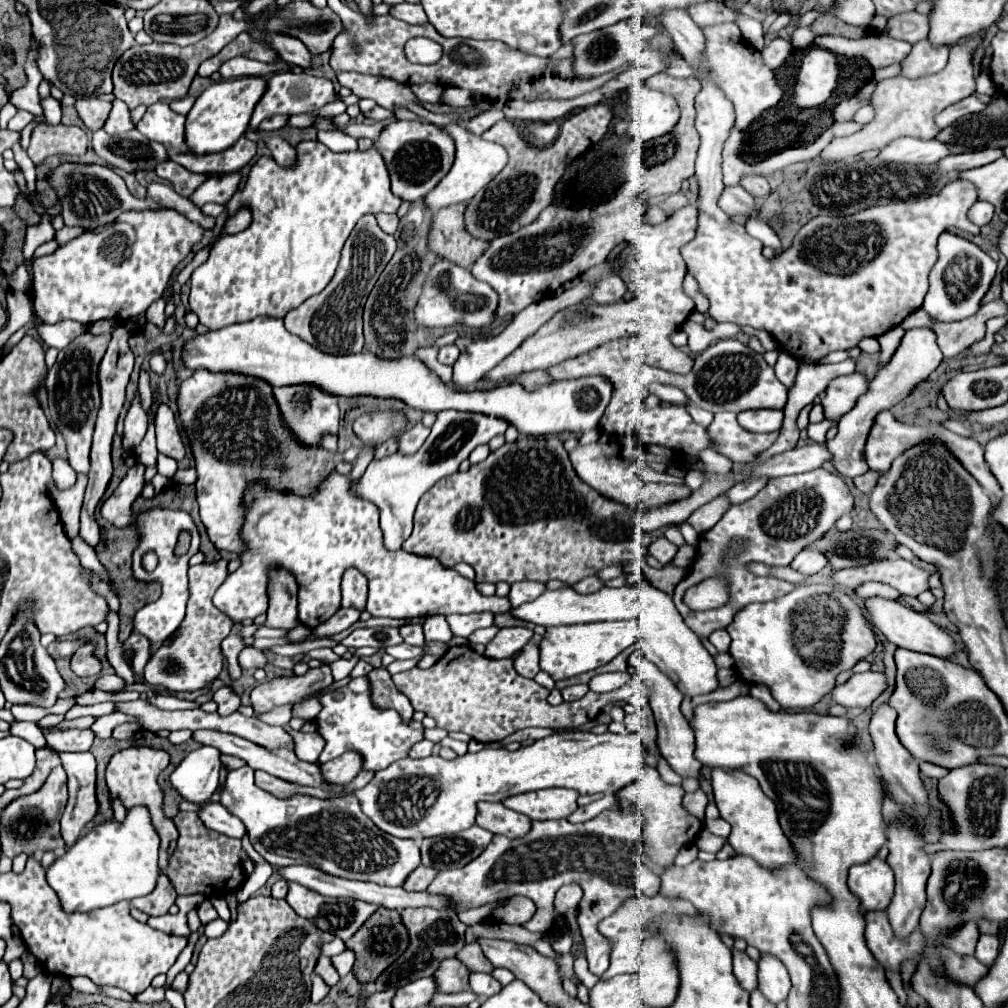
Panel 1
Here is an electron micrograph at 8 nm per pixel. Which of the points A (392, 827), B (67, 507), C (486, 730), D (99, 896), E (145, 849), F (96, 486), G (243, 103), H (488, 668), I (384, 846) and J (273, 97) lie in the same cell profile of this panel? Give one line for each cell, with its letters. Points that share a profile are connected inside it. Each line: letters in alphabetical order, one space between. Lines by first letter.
A
B
C H
D E
F
G
I
J

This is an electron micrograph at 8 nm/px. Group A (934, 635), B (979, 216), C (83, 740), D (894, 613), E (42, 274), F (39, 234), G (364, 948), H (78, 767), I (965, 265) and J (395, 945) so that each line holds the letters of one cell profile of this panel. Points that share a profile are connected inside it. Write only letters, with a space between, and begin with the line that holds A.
A D
B
C
E
F
G J
H
I

